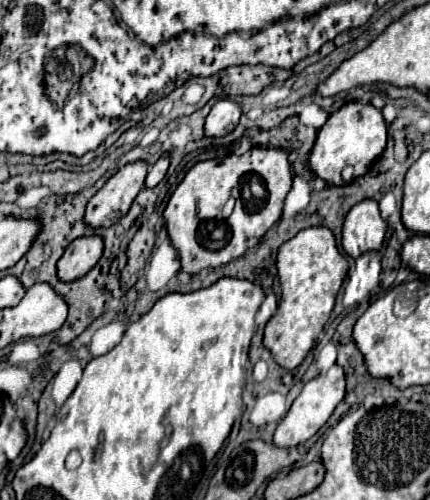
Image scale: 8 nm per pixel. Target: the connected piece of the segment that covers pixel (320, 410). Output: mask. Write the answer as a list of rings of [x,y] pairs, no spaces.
[[[333,365],[329,371],[313,377],[303,391],[299,393],[299,397],[293,401],[291,409],[287,411],[287,415],[281,419],[281,423],[275,429],[275,445],[277,447],[295,447],[305,443],[307,439],[311,439],[331,417],[331,413],[335,411],[335,407],[345,399],[347,393],[347,383],[345,383],[345,371],[341,365]]]

